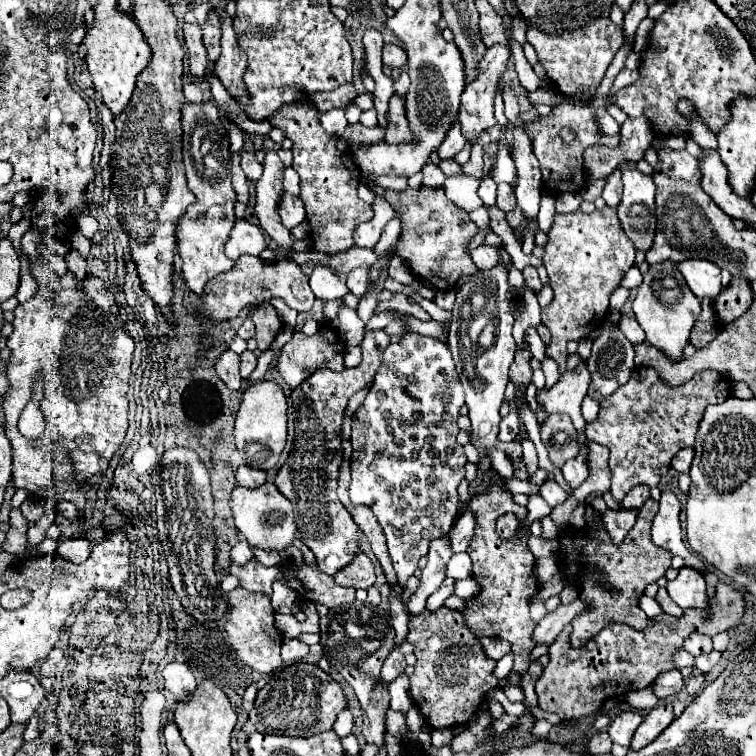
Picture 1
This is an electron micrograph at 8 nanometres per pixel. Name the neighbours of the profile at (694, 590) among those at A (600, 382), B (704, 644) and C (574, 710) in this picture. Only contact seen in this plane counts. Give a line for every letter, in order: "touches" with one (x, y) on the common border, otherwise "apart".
A: apart
B: apart
C: touches (699, 607)

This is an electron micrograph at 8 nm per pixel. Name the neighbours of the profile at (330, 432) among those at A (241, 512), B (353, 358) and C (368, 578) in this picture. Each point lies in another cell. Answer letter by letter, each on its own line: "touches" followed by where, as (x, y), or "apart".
A: touches (290, 503)
B: touches (360, 360)
C: touches (347, 563)

